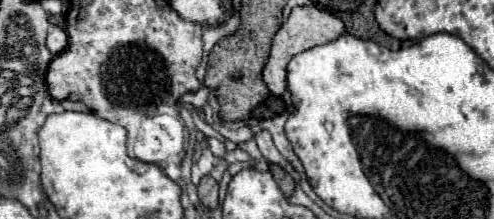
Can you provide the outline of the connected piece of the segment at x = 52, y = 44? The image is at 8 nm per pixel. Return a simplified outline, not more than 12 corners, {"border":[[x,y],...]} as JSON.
{"border":[[51,26],[47,50],[55,56],[67,48],[67,32]]}

